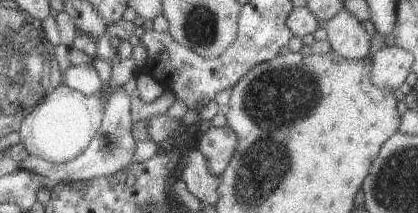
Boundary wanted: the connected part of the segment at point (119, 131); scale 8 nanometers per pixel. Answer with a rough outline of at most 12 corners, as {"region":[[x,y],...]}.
{"region":[[109,94],[102,124],[67,163],[30,155],[19,169],[59,181],[112,176],[132,162],[131,98]]}

